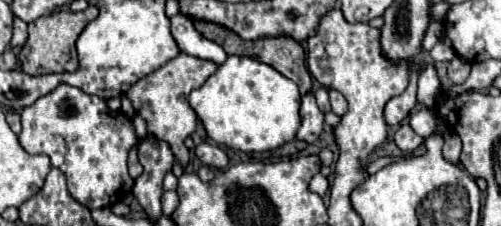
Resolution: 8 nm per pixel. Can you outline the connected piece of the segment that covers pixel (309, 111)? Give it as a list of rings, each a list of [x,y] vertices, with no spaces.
[[[312,92],[306,94],[306,96],[302,96],[300,116],[302,116],[302,126],[300,126],[298,134],[296,134],[296,138],[310,144],[310,142],[314,142],[320,136],[322,124],[324,124],[324,114],[316,106],[316,100],[314,100]]]

